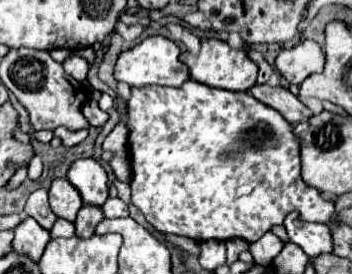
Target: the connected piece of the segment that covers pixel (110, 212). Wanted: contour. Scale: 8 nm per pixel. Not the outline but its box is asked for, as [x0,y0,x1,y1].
[102,198,128,218]

